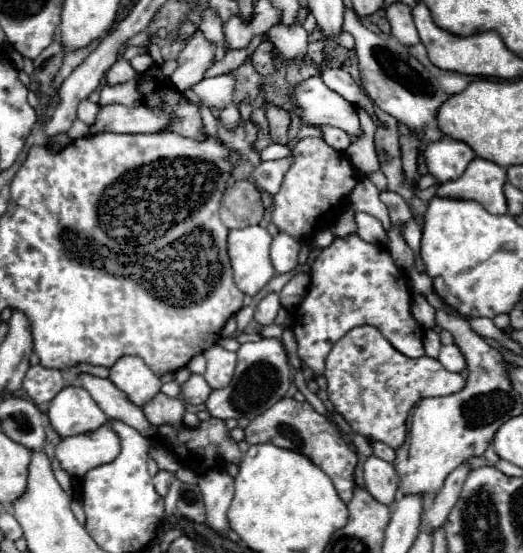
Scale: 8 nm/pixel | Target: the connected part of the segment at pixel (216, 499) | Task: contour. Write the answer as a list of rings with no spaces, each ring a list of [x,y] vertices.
[[[213,469],[199,479],[199,489],[207,509],[207,525],[223,535],[229,527],[227,509],[233,499],[233,479],[225,469]]]

